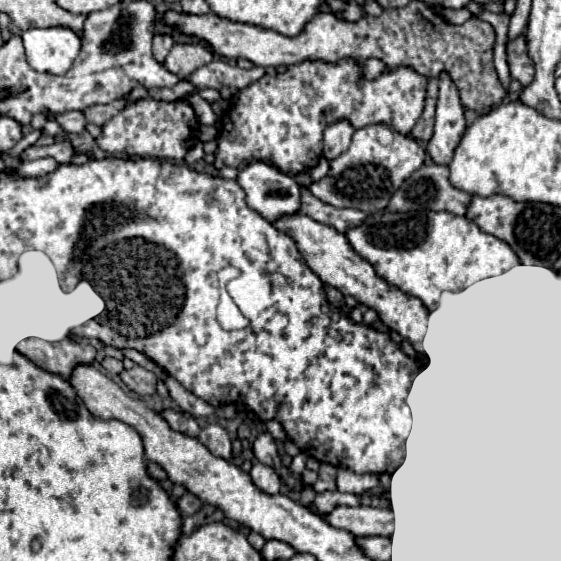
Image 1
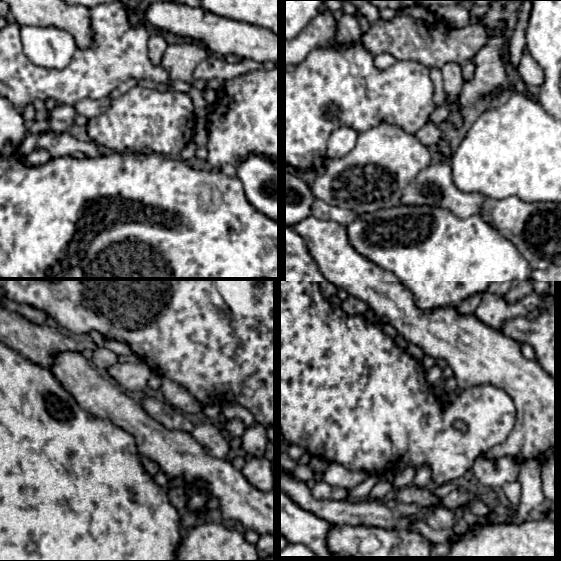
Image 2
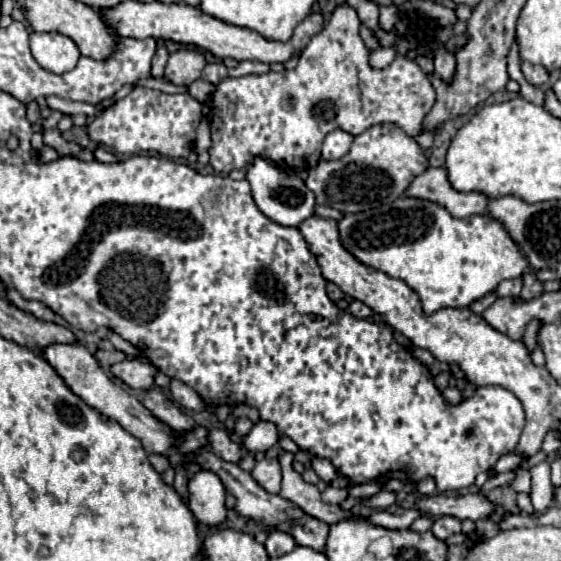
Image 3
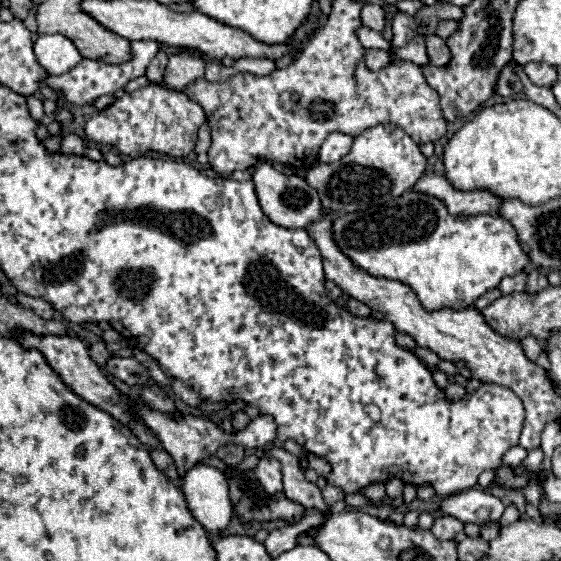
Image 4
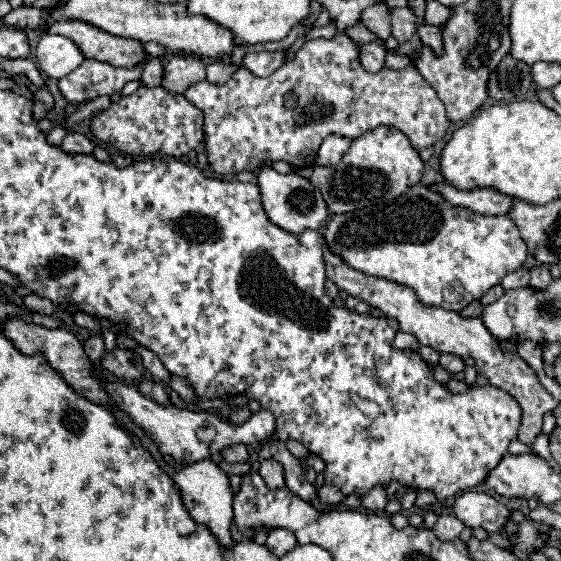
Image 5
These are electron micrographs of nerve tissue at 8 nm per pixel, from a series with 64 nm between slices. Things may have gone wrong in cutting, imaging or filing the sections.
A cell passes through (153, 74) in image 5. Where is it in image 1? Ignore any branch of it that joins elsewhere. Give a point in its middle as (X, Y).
(163, 44)

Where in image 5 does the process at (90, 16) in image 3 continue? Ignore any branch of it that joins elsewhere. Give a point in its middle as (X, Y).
(98, 45)

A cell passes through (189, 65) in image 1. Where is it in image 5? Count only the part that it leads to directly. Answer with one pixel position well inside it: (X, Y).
(181, 71)

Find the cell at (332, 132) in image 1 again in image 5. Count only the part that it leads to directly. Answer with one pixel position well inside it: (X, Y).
(334, 148)

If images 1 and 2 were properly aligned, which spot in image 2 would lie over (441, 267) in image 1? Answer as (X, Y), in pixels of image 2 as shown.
(446, 267)

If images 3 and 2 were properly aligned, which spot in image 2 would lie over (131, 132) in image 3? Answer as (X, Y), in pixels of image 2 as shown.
(127, 128)

